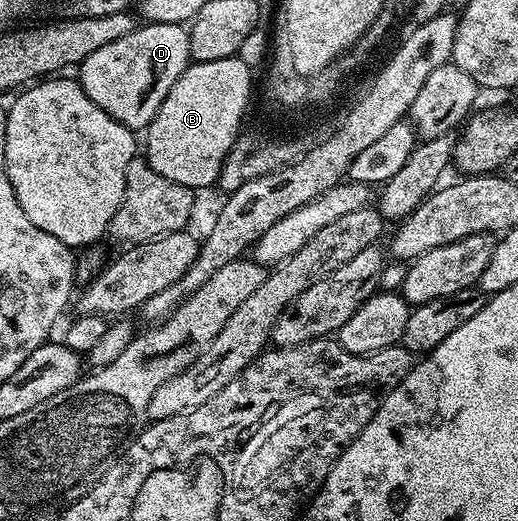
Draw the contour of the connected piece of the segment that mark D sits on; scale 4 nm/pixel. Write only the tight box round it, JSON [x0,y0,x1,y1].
[79,22,191,133]

